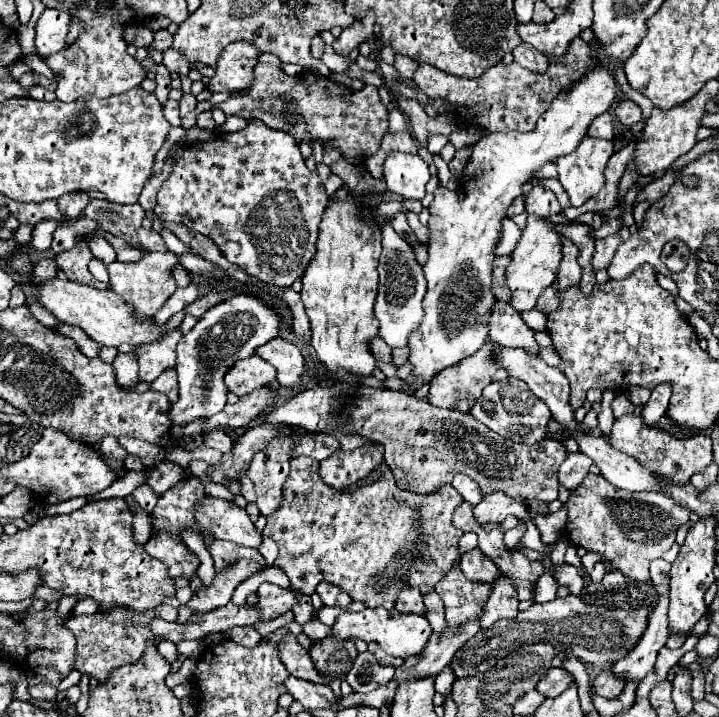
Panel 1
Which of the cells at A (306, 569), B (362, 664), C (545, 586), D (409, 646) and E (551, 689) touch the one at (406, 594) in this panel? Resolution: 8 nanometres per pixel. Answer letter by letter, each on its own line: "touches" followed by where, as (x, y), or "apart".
A: touches (401, 589)
B: apart
C: apart
D: touches (408, 612)
E: apart

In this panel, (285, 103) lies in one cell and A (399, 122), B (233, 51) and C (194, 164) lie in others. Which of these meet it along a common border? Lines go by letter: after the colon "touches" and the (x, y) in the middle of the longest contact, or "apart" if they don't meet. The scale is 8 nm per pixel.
A: touches (388, 121)
B: touches (253, 76)
C: touches (275, 129)

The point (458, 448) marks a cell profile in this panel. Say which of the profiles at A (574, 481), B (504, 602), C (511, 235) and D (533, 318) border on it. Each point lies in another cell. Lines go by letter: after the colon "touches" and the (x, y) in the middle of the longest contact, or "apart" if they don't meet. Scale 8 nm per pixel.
A: touches (559, 468)
B: apart
C: apart
D: apart

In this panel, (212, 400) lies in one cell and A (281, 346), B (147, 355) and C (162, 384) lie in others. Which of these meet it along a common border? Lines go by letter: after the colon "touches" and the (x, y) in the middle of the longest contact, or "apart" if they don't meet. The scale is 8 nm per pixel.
A: touches (265, 343)
B: touches (175, 351)
C: touches (177, 386)

